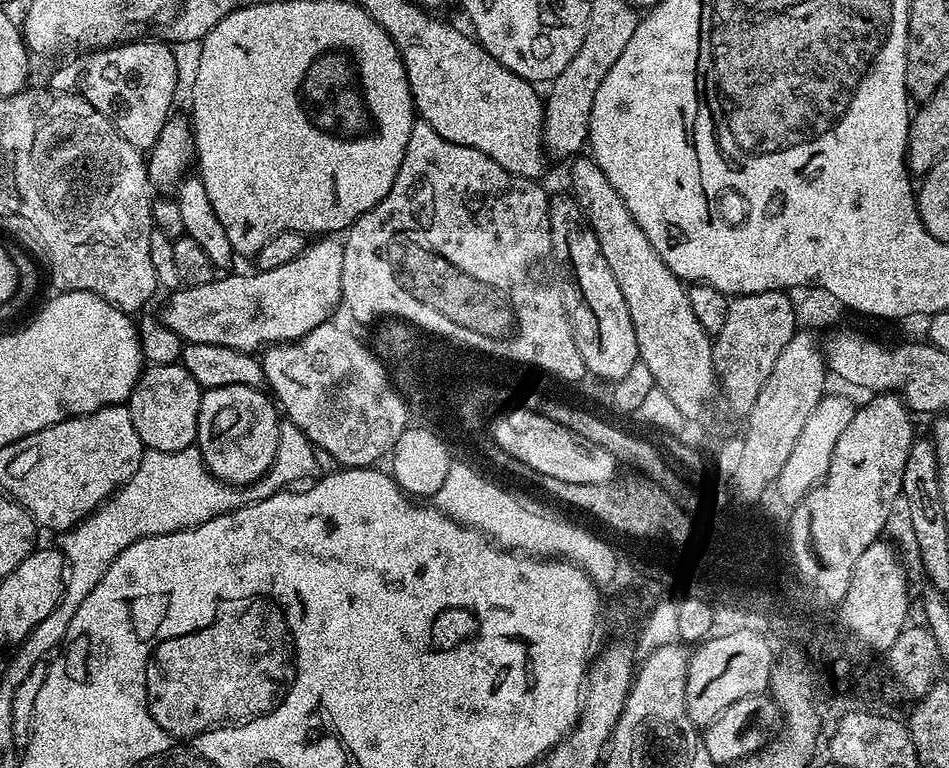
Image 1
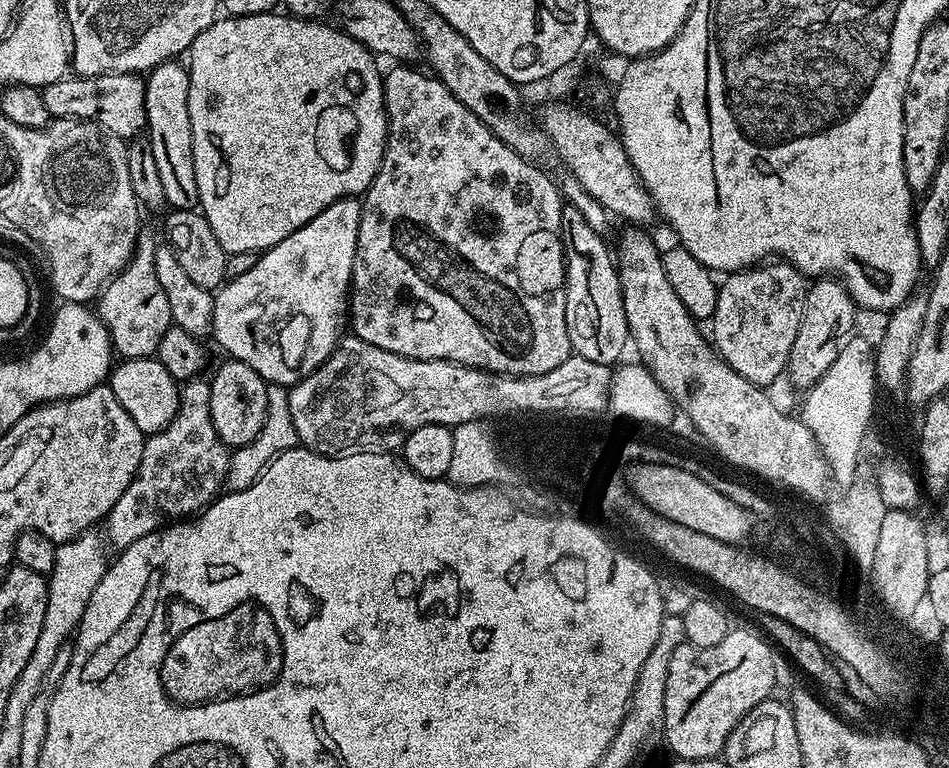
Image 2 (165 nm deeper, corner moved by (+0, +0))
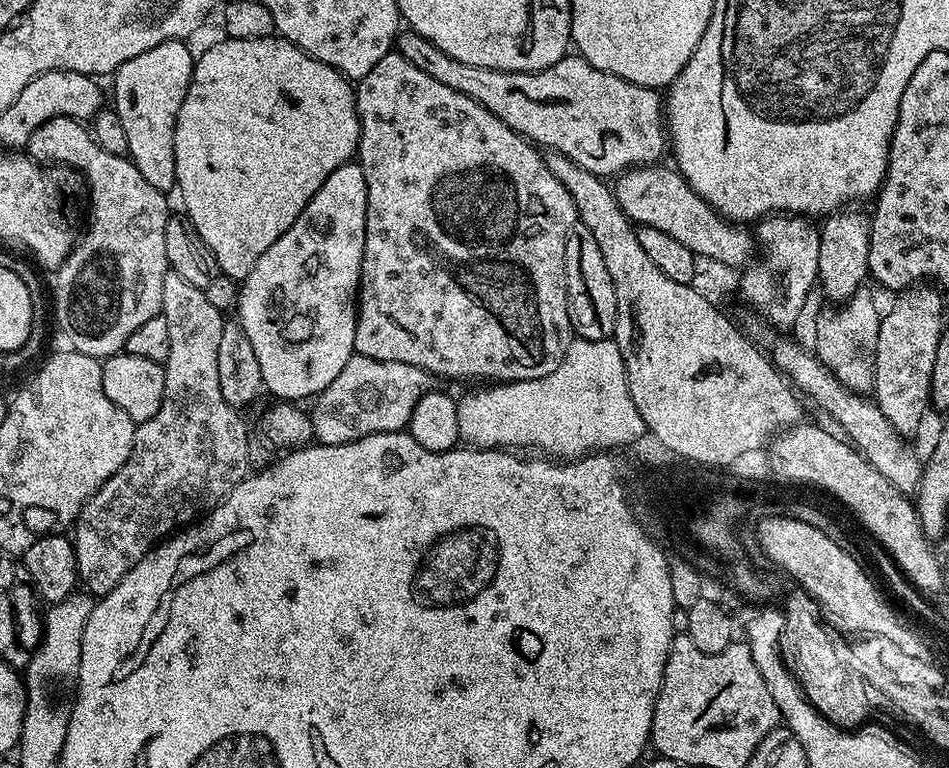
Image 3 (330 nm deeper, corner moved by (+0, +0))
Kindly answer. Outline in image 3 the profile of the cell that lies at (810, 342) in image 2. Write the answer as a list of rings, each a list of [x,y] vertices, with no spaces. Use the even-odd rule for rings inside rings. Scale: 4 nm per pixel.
[[[848,206],[838,212],[823,217],[818,246],[818,288],[829,301],[848,300],[869,279],[868,259],[870,258],[870,234],[872,222],[867,211],[859,212],[859,207]]]

